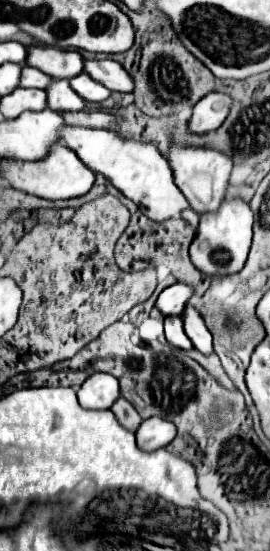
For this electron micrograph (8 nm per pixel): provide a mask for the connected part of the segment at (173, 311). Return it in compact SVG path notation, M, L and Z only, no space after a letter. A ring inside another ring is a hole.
M176 282L176 284L172 284L160 292L160 296L156 300L156 308L164 316L180 316L190 298L192 298L192 288Z

